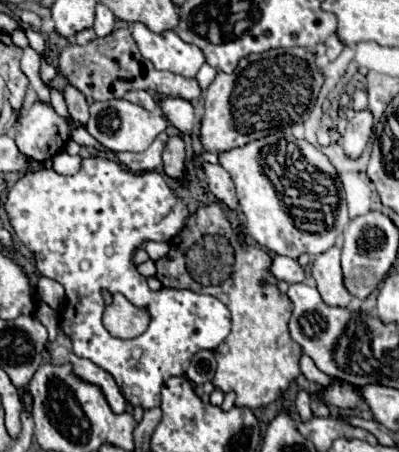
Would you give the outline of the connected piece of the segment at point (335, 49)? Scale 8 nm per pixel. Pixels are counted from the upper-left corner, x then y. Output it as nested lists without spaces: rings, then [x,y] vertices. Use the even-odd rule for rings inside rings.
[[[332,34],[332,36],[324,42],[324,46],[326,46],[326,56],[328,56],[328,60],[334,60],[334,58],[342,52],[342,48],[344,48],[344,44],[338,40],[336,34]]]

